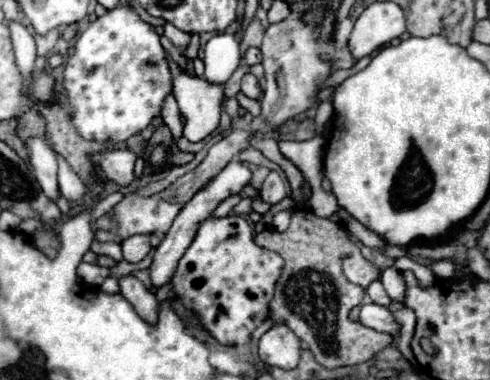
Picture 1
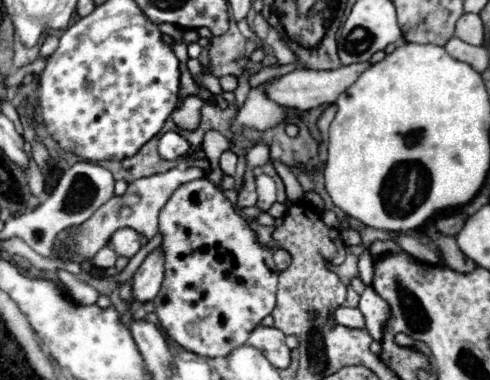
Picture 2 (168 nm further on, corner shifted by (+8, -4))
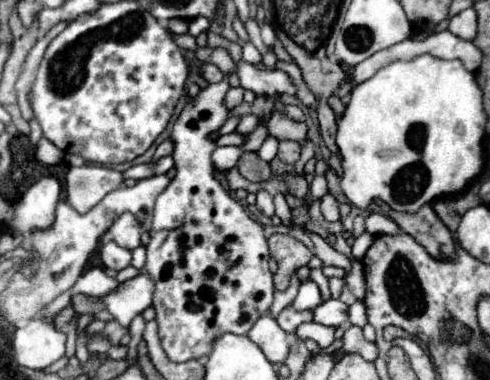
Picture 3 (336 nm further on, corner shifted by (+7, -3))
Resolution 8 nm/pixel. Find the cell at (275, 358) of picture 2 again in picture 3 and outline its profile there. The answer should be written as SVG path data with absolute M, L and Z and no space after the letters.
M271 315L259 317L247 337L265 353L271 363L283 363L289 353L289 337Z

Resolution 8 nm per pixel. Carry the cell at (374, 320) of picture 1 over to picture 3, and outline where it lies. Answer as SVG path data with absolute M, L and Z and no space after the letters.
M327 299L319 307L313 309L313 321L321 325L333 325L341 327L349 321L347 317L347 305L339 299Z

